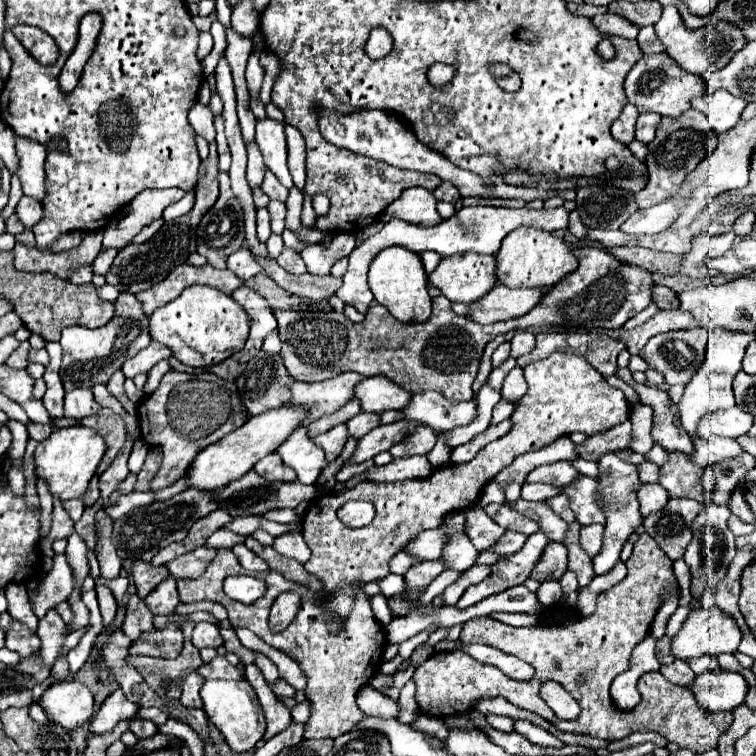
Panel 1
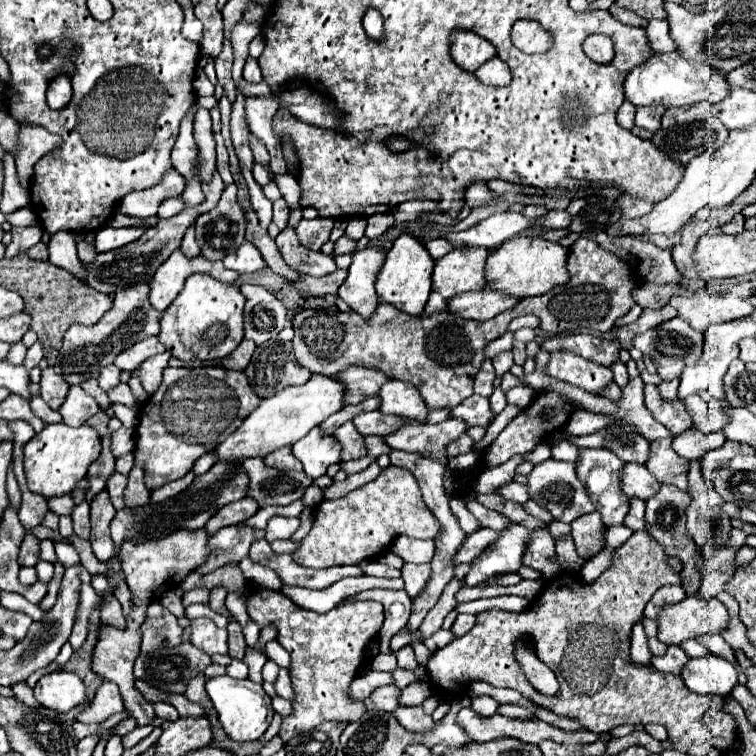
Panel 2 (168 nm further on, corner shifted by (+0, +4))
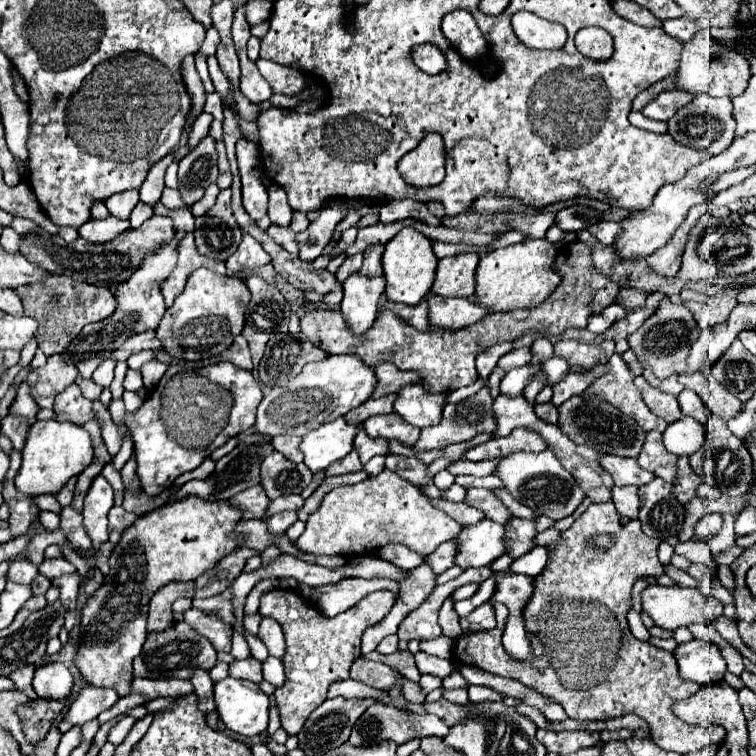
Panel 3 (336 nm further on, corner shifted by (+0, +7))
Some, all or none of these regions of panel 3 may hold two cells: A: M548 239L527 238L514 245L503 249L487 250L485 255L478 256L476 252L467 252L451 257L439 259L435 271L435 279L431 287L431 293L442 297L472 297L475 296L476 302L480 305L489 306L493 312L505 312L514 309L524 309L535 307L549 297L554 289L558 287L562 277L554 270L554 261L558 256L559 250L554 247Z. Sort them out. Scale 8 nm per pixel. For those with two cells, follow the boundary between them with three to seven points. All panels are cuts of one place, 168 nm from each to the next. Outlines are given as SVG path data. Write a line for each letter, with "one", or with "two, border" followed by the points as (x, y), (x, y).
A: two, border (480, 256), (474, 274), (475, 295)

